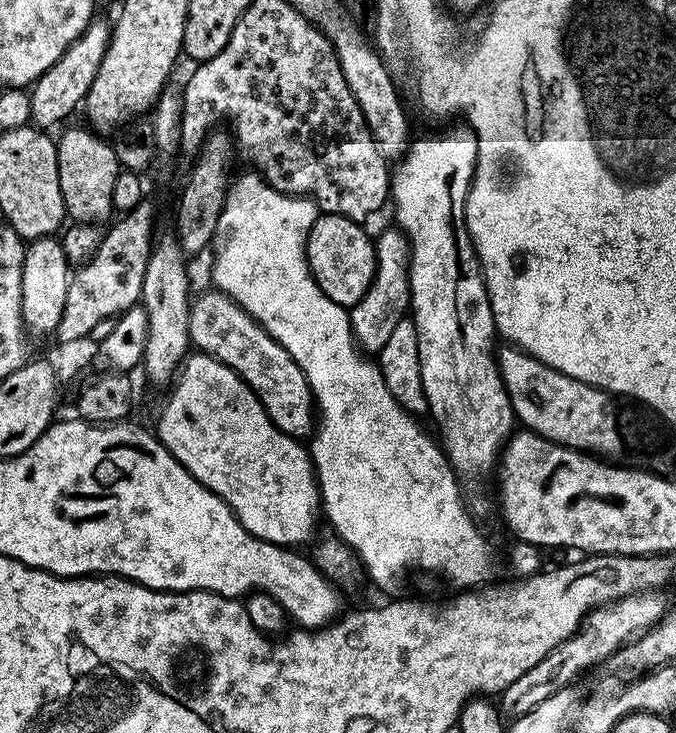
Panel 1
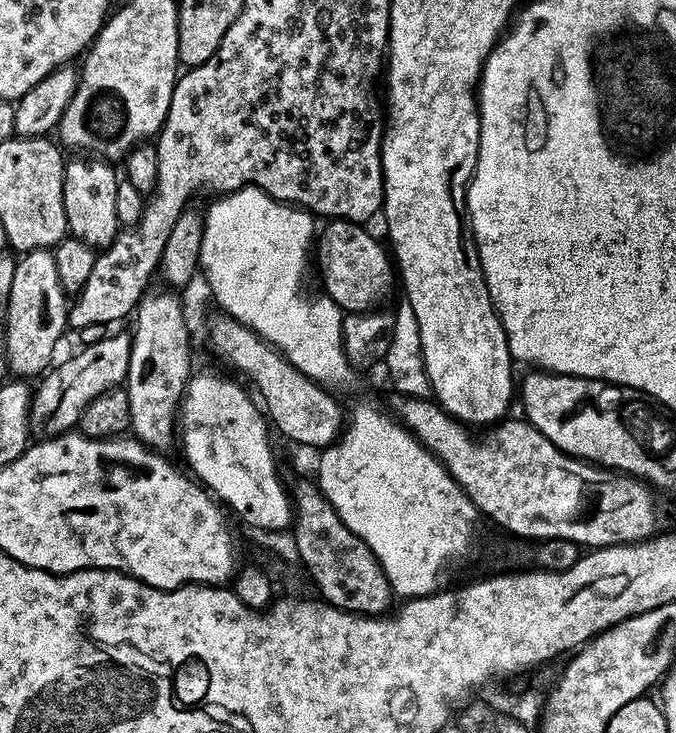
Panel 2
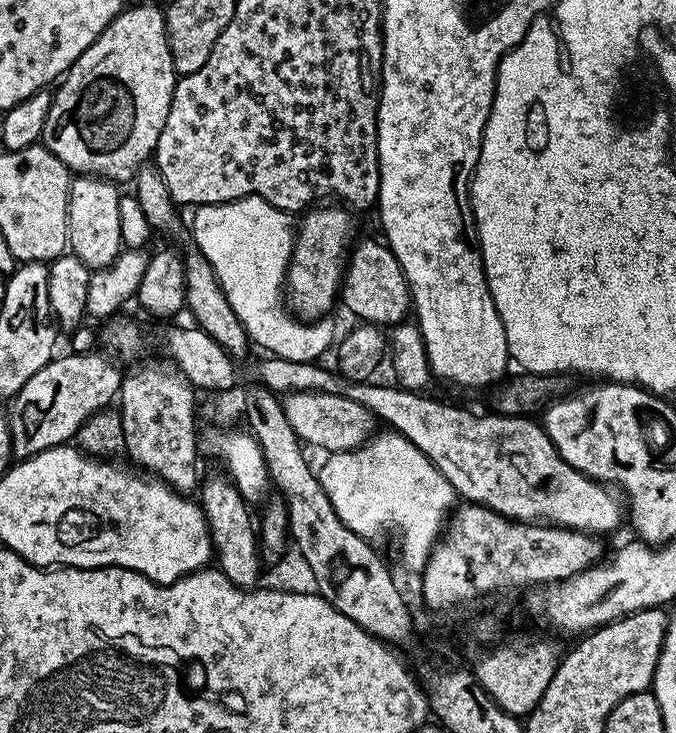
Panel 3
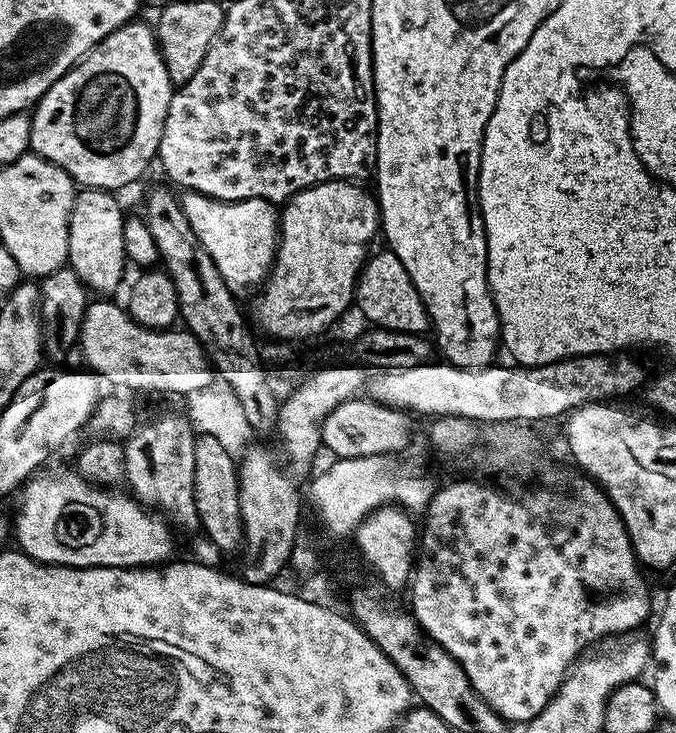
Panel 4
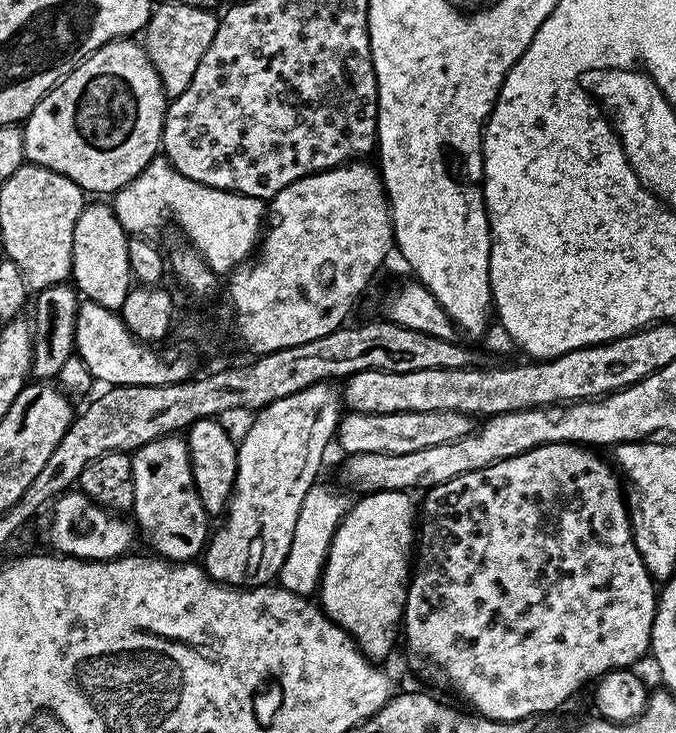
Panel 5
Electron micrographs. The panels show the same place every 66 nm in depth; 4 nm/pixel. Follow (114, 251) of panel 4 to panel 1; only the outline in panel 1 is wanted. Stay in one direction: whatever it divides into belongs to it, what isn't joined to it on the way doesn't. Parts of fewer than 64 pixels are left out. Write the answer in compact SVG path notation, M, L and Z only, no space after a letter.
M87 127L67 128L63 129L65 132L56 140L58 186L62 186L64 210L75 223L99 225L100 220L114 212L111 194L114 193L115 179L122 171L116 149L109 141L108 144L104 141L107 139Z

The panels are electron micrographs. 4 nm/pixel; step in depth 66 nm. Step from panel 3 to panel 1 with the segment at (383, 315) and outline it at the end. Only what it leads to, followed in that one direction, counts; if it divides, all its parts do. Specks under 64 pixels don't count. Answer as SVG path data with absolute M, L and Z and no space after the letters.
M338 214L317 215L308 239L304 241L308 268L318 282L322 294L346 309L352 308L371 288L376 270L376 245L361 225Z

